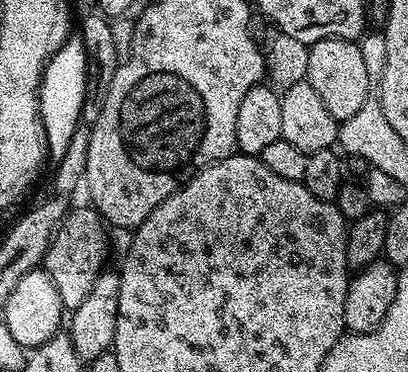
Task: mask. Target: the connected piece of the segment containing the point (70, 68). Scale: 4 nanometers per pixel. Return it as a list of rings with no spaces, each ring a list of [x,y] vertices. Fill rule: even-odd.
[[[81,35],[67,37],[60,50],[49,60],[41,84],[41,121],[44,122],[46,147],[49,161],[53,165],[63,163],[72,144],[77,128],[80,128],[87,82],[87,56]]]

